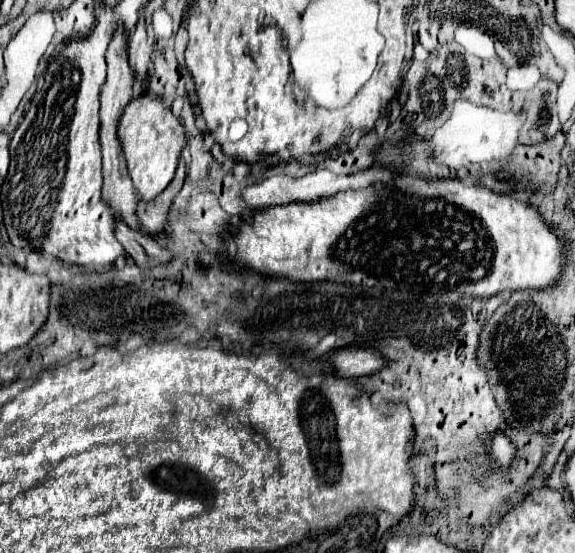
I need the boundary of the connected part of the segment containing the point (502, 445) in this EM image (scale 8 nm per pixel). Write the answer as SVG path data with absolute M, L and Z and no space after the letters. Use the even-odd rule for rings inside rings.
M496 434L494 444L496 444L496 458L498 458L504 466L510 464L510 460L514 458L514 448L512 448L510 440L508 440L504 434Z

